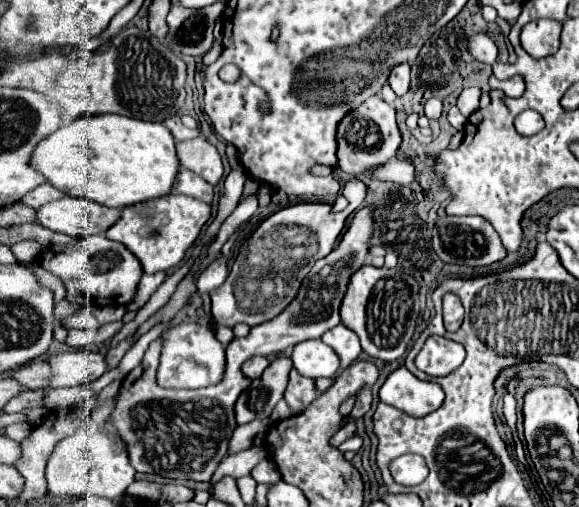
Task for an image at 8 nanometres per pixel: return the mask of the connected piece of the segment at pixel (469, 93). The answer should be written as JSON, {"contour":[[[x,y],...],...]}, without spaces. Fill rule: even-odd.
{"contour":[[[465,87],[463,93],[457,99],[457,107],[459,111],[469,117],[473,111],[479,109],[479,97],[481,97],[481,89],[479,87]]]}

